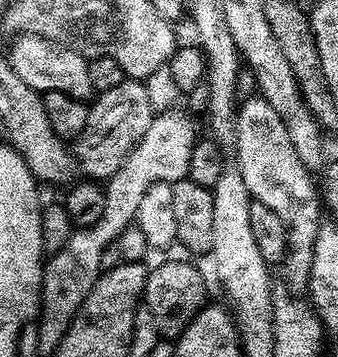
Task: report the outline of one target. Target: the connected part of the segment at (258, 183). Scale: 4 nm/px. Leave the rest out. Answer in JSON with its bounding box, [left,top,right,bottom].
[235,97,322,288]

